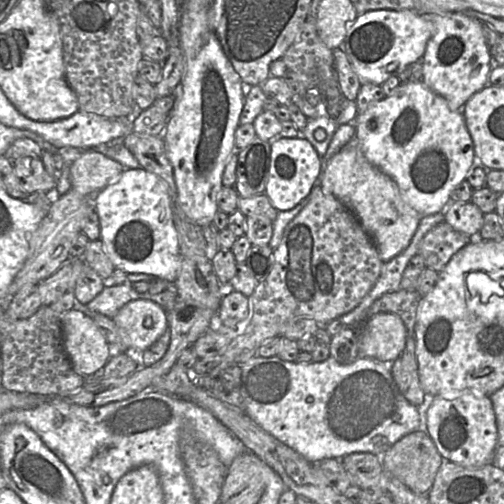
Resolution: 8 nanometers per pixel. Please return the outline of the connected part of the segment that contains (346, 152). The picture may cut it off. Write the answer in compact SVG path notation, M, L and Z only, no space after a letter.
M355 137L328 161L317 185L355 215L375 243L383 263L409 246L422 217L406 203L397 184L368 162Z

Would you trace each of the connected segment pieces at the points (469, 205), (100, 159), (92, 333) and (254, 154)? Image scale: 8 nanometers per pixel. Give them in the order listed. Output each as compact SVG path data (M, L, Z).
M470 201L450 202L442 213L447 224L469 237L480 232L483 226L484 214Z
M88 149L70 167L72 189L84 197L93 196L115 181L125 168L94 149Z
M78 309L61 316L63 342L74 370L88 376L104 369L115 353L94 320Z
M256 136L242 150L237 150L236 184L240 197L249 198L264 194L268 182L271 141Z

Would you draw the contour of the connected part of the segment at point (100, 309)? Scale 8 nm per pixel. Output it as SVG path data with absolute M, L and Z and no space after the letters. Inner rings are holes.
M126 282L112 287L105 286L101 293L86 306L92 311L113 318L125 304L138 299L151 300L164 308L166 302L172 297L172 291L175 291L175 286L169 285L168 289L159 294L151 294L148 291L139 293L131 285L132 283Z

